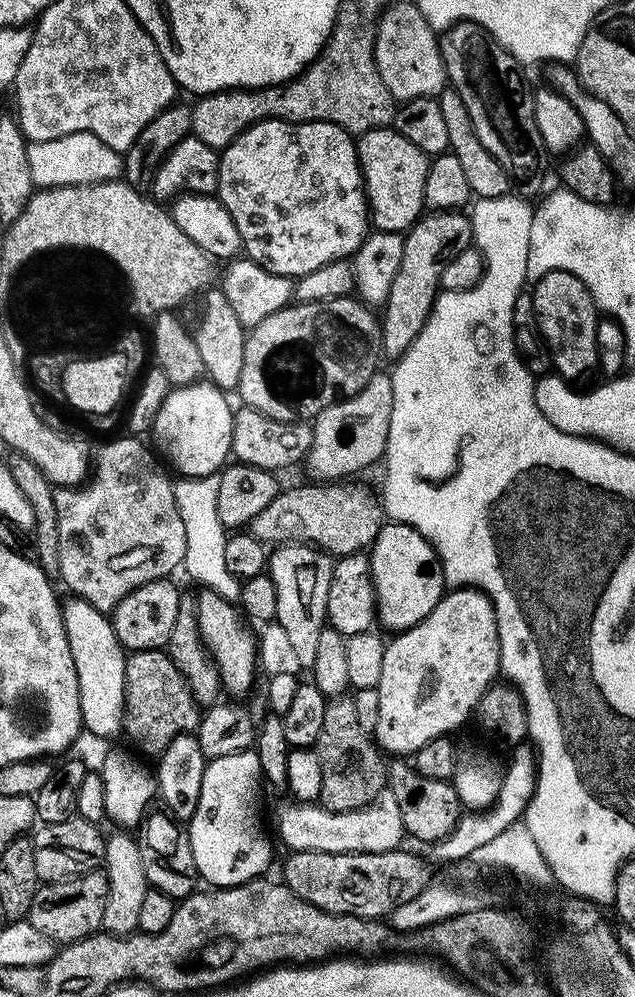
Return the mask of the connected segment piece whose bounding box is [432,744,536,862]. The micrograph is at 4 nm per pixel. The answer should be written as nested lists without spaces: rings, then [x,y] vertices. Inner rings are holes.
[[[526,744],[519,745],[513,752],[510,766],[503,773],[500,784],[500,792],[490,808],[474,810],[461,815],[454,830],[446,839],[442,839],[433,845],[432,851],[438,860],[444,862],[456,862],[464,858],[469,859],[478,848],[491,842],[498,834],[506,830],[508,826],[519,821],[529,806],[529,800],[536,788],[536,755],[535,751]]]

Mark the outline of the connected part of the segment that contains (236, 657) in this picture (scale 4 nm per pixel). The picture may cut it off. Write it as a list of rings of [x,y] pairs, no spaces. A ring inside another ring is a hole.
[[[204,592],[200,600],[195,601],[196,613],[200,626],[200,636],[204,639],[204,647],[212,655],[216,669],[220,675],[220,683],[225,693],[233,692],[240,696],[252,688],[258,674],[257,637],[247,628],[245,617],[238,611],[237,605],[223,600],[216,592]]]

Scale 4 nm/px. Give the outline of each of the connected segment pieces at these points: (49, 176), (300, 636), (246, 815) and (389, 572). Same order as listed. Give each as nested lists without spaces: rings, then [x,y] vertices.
[[[89,132],[66,134],[53,140],[37,140],[29,143],[30,178],[37,189],[65,188],[75,184],[105,184],[108,180],[120,180],[122,156],[110,145]]]
[[[300,542],[279,545],[269,555],[268,575],[273,580],[276,590],[278,614],[275,621],[284,628],[291,641],[291,646],[303,668],[314,664],[319,635],[326,627],[326,610],[329,579],[332,575],[333,557],[317,547]]]
[[[255,750],[226,754],[205,763],[198,810],[186,824],[196,875],[208,883],[205,885],[233,888],[267,873],[264,871],[272,860],[272,844],[260,825],[260,786],[259,754]]]
[[[388,522],[376,535],[369,553],[370,572],[376,594],[376,618],[396,634],[415,624],[423,625],[446,595],[444,574],[431,542],[409,524]]]

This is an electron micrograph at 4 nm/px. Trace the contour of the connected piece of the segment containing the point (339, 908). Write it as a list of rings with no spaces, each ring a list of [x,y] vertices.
[[[394,850],[384,852],[304,851],[291,853],[289,857],[284,864],[283,883],[304,901],[326,910],[327,913],[334,913],[336,916],[385,919],[389,917],[393,909],[418,896],[420,890],[427,887],[432,880],[425,862],[410,850],[404,856],[396,856],[396,850]]]

